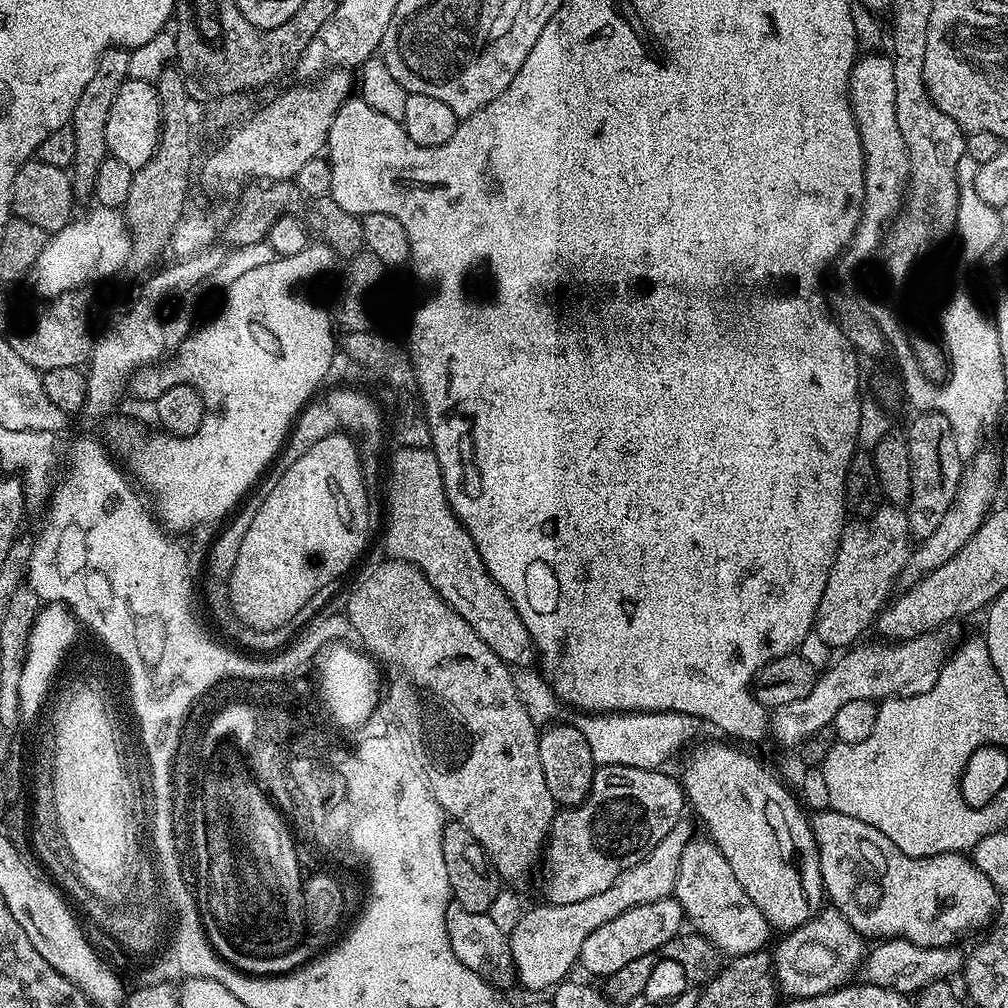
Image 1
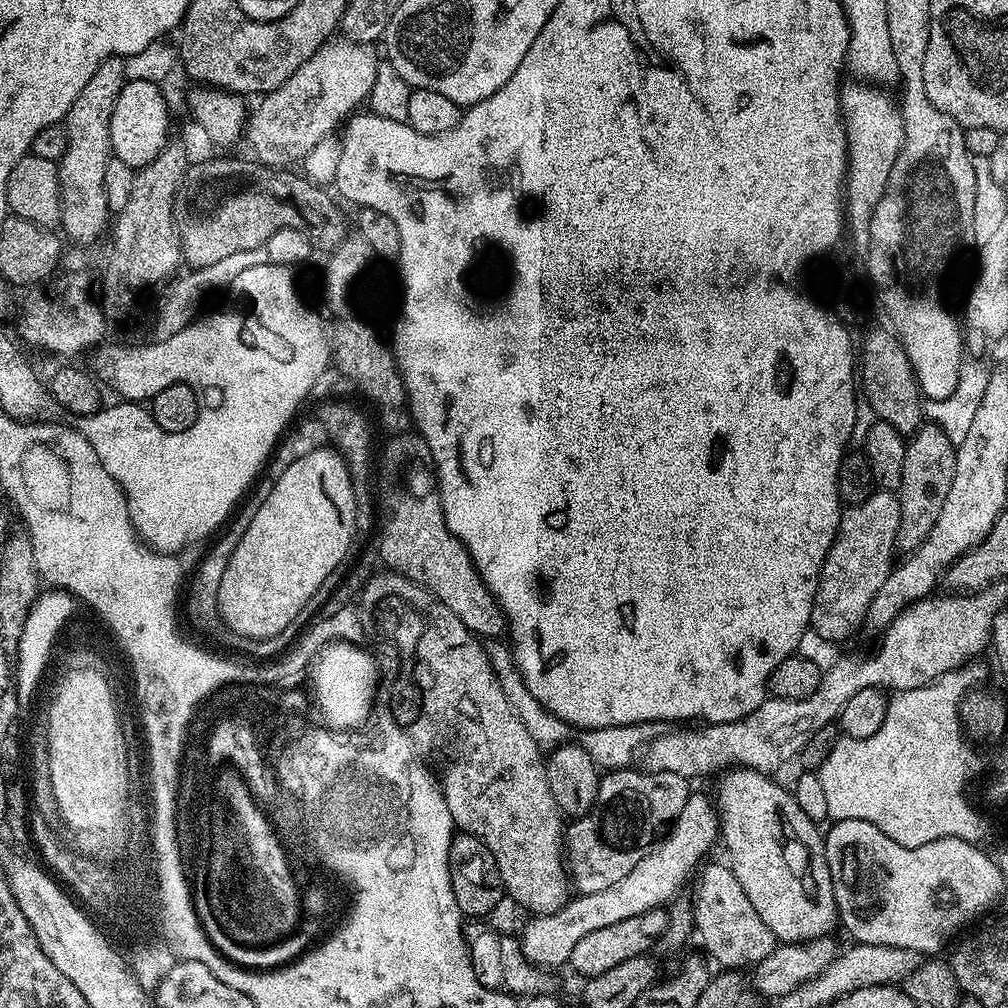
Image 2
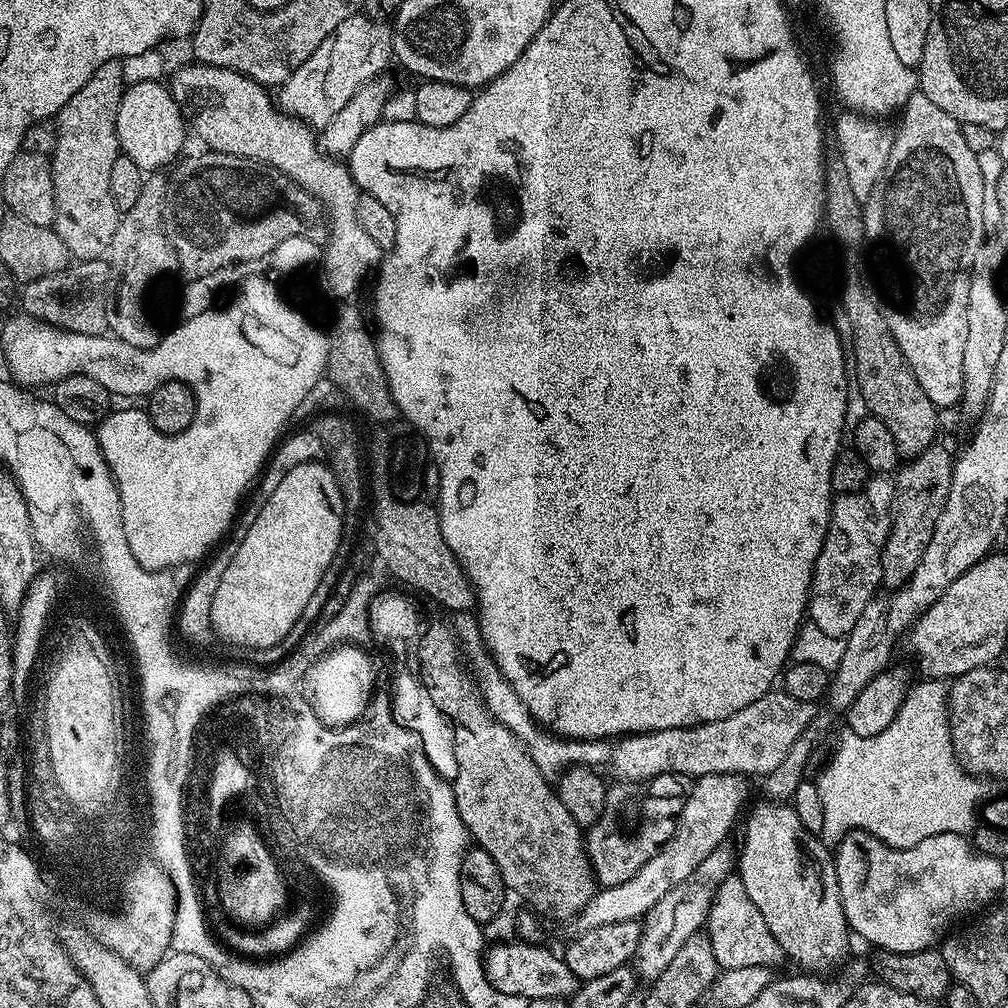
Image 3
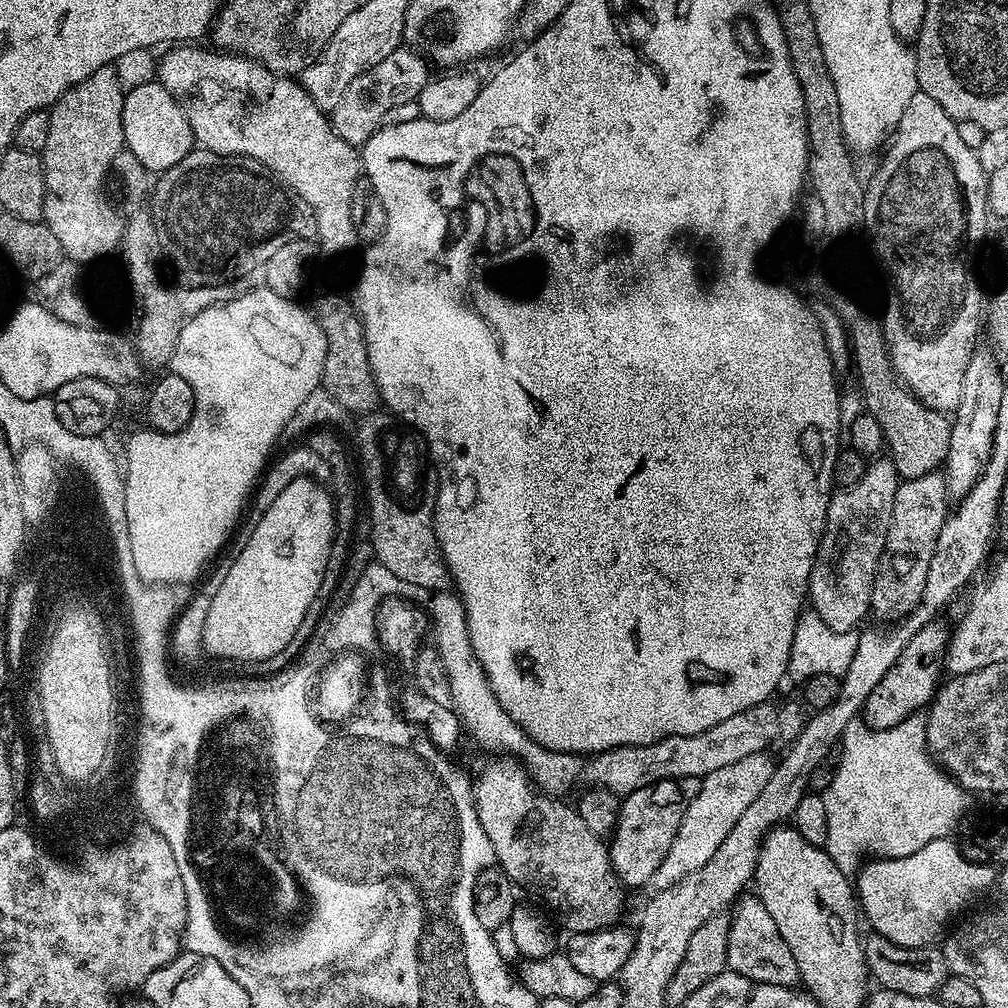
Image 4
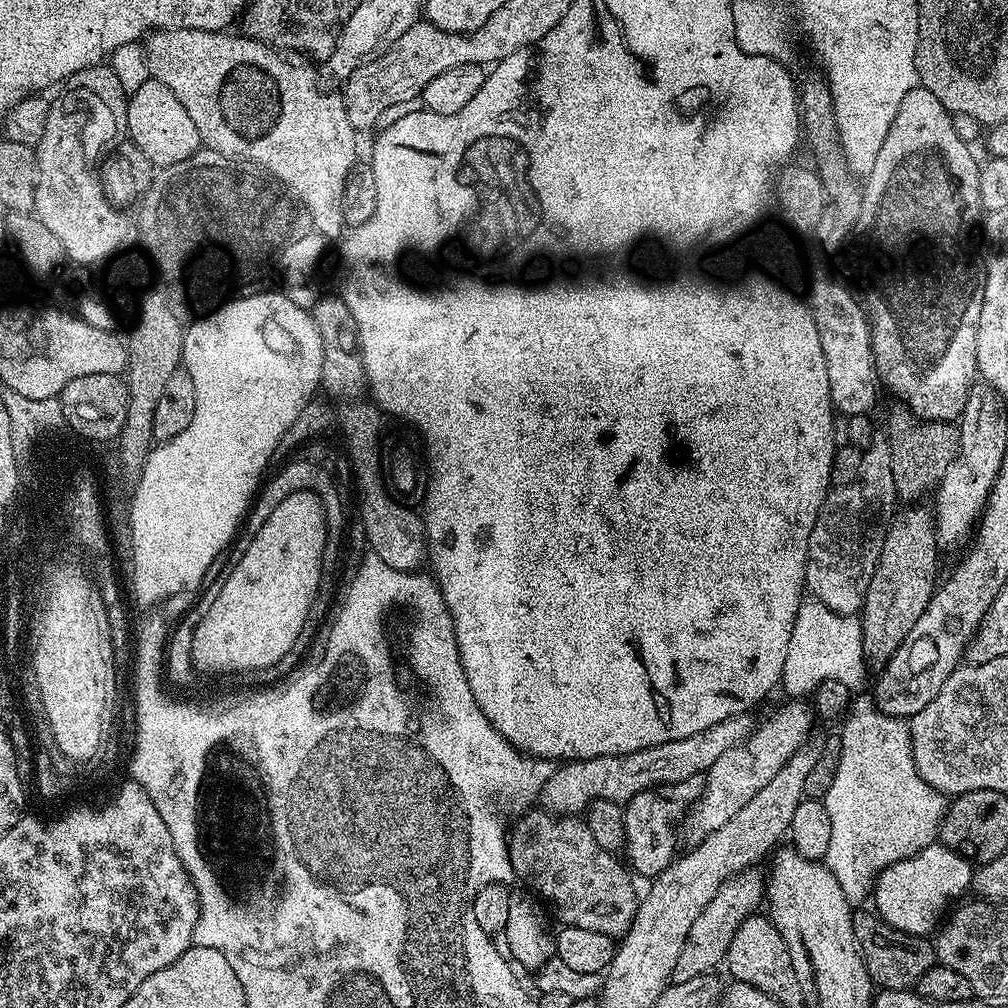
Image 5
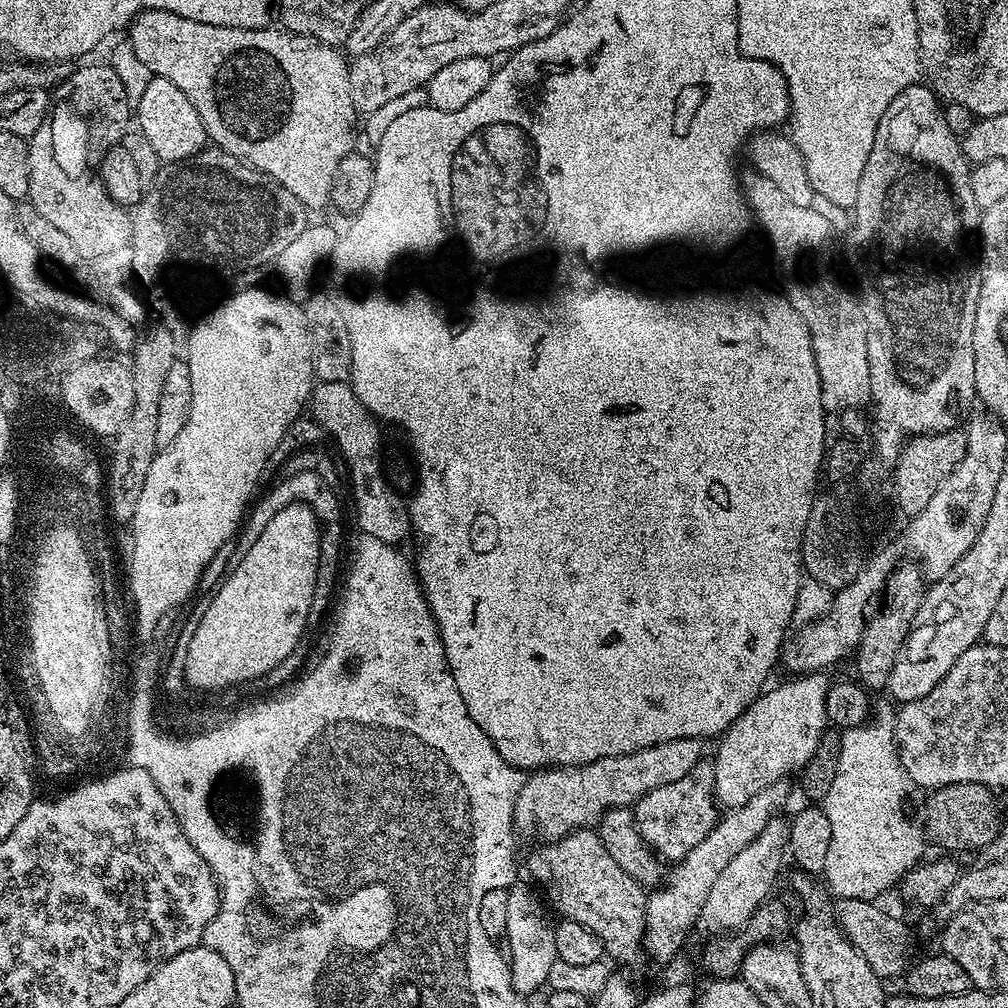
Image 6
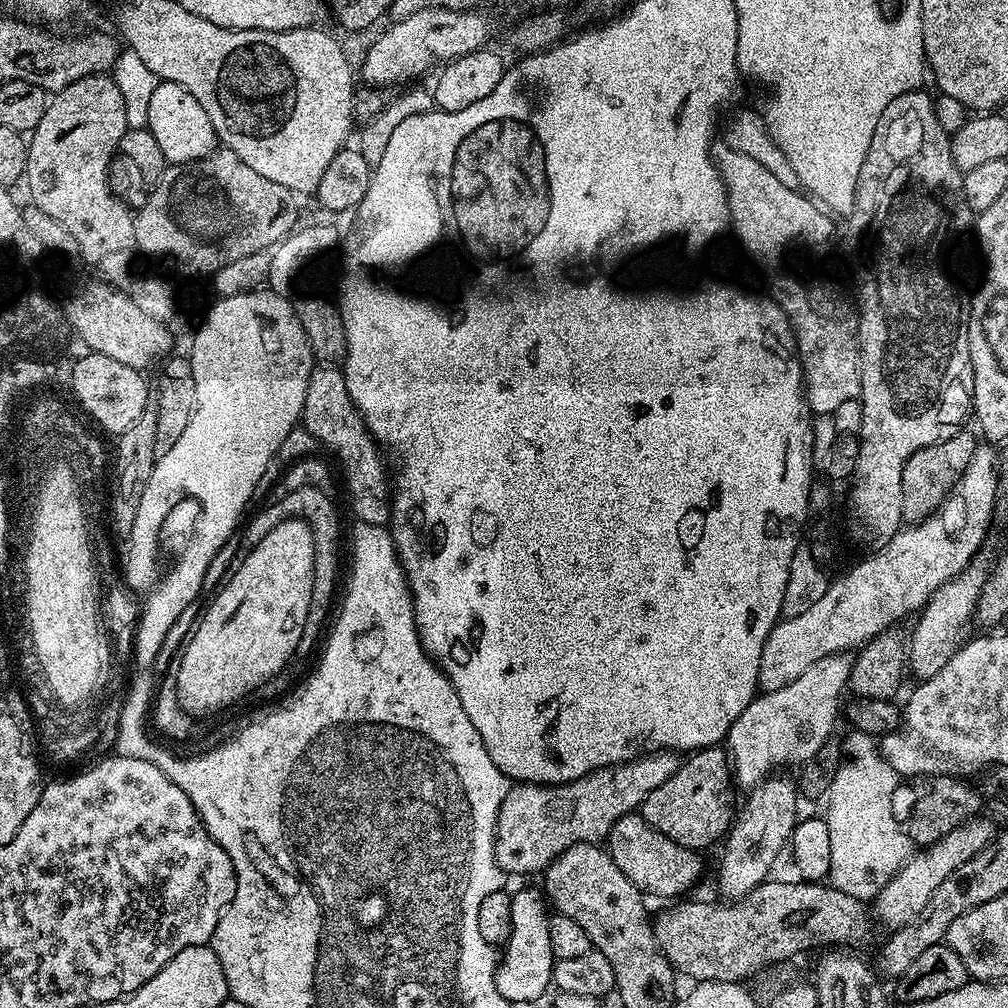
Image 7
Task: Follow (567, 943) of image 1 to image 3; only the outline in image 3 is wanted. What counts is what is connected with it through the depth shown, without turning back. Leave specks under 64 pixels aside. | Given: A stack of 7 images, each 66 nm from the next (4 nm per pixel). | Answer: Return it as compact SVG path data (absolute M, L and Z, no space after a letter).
M737 773L699 777L689 787L686 806L682 806L682 814L678 814L674 834L661 846L658 854L654 854L654 858L650 858L634 878L626 878L626 882L613 888L601 887L575 917L575 931L585 932L594 930L594 926L610 926L610 922L630 922L647 916L659 900L666 898L674 886L686 882L686 878L690 878L690 874L694 874L694 870L698 870L698 866L702 866L702 862L706 862L706 858L727 841L724 839L731 834L736 815L745 811L748 784L749 781Z

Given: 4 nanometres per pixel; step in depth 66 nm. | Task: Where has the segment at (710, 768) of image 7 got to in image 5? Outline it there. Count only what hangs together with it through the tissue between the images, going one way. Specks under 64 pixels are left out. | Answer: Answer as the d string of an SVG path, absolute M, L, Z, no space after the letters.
M695 776L694 778L686 778L682 782L674 782L673 784L657 784L655 787L642 790L629 802L623 805L624 810L624 846L623 851L628 852L627 863L630 865L631 871L637 877L648 876L647 878L655 878L661 872L666 871L677 859L676 840L678 844L678 833L681 831L684 823L684 817L688 815L692 805L696 803L698 797L704 795L704 776Z

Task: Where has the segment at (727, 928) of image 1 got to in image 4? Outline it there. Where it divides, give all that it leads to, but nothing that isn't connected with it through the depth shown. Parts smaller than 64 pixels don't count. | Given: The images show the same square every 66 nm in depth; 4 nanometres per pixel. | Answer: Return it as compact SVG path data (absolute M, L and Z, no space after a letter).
M759 903L741 912L739 909L728 936L723 971L729 972L743 985L770 986L785 994L795 993L800 986L794 962L786 950L786 942L782 942L782 934L778 934L774 922L770 922L770 914Z

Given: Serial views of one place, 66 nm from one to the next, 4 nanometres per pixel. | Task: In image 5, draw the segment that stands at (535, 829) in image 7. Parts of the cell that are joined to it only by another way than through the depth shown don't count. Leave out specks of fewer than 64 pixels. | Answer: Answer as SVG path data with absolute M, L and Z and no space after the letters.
M751 715L731 716L710 730L690 734L690 738L678 738L674 742L662 742L662 746L650 746L624 755L600 755L598 758L567 761L559 765L554 775L540 789L541 807L553 815L579 815L593 800L613 800L625 804L642 790L657 784L673 784L686 778L704 776L722 758L726 750L743 745L754 727Z

